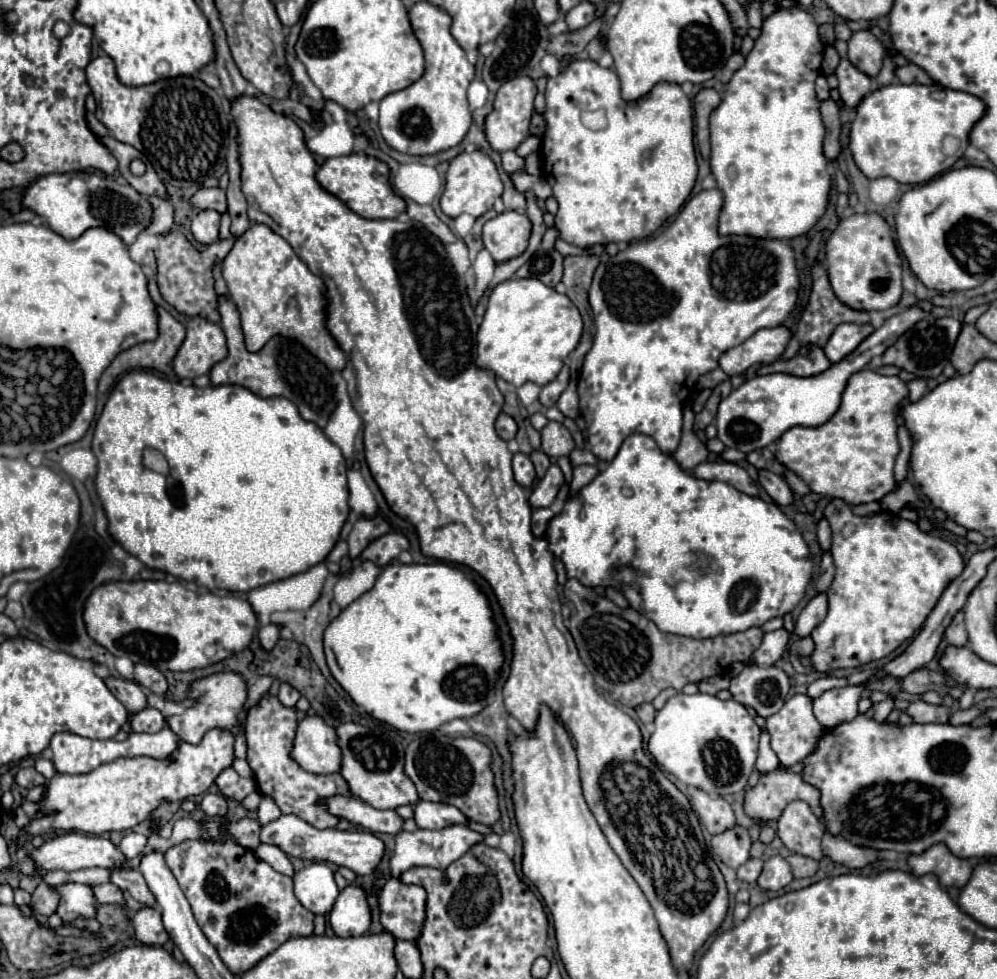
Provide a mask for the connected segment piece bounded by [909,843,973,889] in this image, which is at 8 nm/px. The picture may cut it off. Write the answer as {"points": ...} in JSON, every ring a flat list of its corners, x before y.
{"points":[[935,843,927,853,909,855,909,867,915,875,937,875,943,887,965,887,971,879,973,867,967,859,955,857,943,843]]}

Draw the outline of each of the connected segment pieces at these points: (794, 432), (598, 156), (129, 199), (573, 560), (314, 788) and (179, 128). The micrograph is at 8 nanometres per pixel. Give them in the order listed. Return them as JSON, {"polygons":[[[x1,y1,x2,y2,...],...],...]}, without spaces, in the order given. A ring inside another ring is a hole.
{"polygons":[[[871,369,849,377,837,413,815,429,793,427,775,443,775,457,797,473,811,491,839,497,851,505,881,501,895,487,893,467,899,453,895,407,909,395,899,377,887,377]],[[577,59,563,73,547,81,545,99,547,131,541,141,543,177,551,185,559,203,555,227,559,229,563,241,577,247,591,247,611,241,629,243,649,237,681,209,695,185,697,163,693,147,691,101,679,85,659,83,649,93,649,97,627,103,621,99,619,77,613,69,603,69,591,59],[595,109,605,109,607,113,607,127,603,131,589,131,579,121,581,111]],[[65,173,39,177,23,197,23,207,47,219,49,227,65,239,77,239,91,227,105,227,131,245,143,229,151,225,153,207,149,199,137,193,131,185,119,185,113,179,93,173]],[[641,433,629,435,607,469,577,495,567,497,561,513,549,521,545,539,549,551,563,561,569,579,577,579,585,587,617,587,629,605,641,613,643,593,647,593,645,617,667,633,693,639,747,631,773,617,787,615,803,599,813,575,811,553,801,533,775,503,745,495,721,481,693,477,671,455,659,451,651,437],[637,569,643,573,643,585,633,589,631,585,639,579]],[[263,697,257,707,253,707,247,715,247,761,251,769,255,771,259,791,263,795,269,795,275,799,279,809,283,813,293,813,317,829,327,829,337,825,337,817,331,817,327,809,321,805,315,805,319,797,331,797,331,795,349,795,347,783,339,773,329,773,329,775,313,775,303,771,295,761,291,761,289,751,293,745,295,737,295,727,297,727,297,717,295,709,287,709,279,703,277,697]],[[103,55,87,65,87,81,95,95,95,117,109,133,135,147,161,177,175,189,197,187,225,163,229,145,229,107,223,95,209,89,199,77,177,77,143,87,125,87,115,75,115,63]]]}

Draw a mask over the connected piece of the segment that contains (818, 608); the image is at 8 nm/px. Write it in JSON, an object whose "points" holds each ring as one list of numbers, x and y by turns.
{"points":[[825,593,815,595,807,603,807,607,801,611,801,615,799,615,797,623,795,623,795,633,799,637,807,637,823,621,825,613,827,613,827,597,825,597]]}

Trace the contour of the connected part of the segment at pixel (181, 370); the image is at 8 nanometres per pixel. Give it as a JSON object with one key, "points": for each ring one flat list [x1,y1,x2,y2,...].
{"points":[[191,317,187,321,187,337,173,359,173,369,179,379,195,379,207,375,225,357,227,345,221,327,207,319]]}

